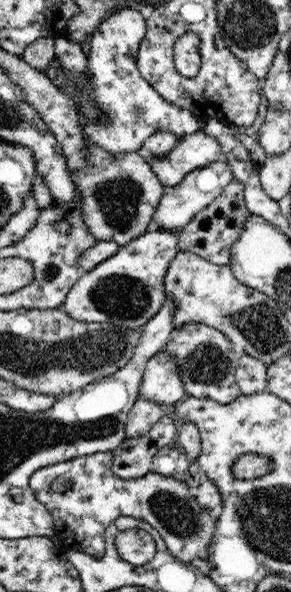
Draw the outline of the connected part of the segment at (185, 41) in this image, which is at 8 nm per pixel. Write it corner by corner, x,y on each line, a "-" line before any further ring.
185,32
173,46
173,61
178,74
192,79
201,69
201,46
196,33

